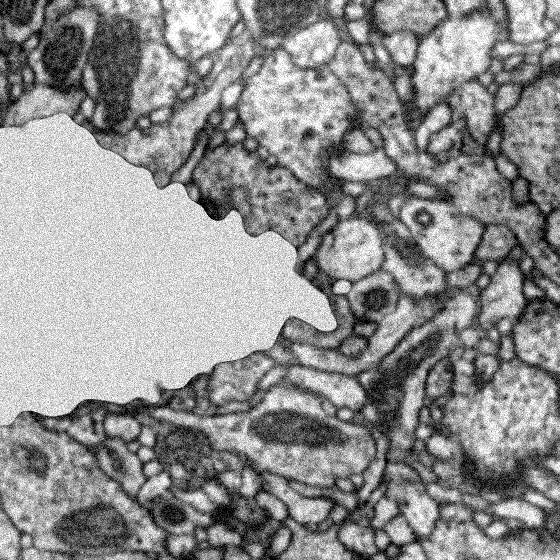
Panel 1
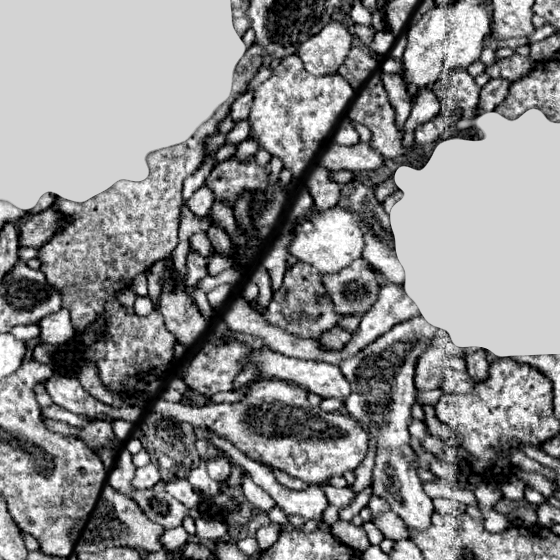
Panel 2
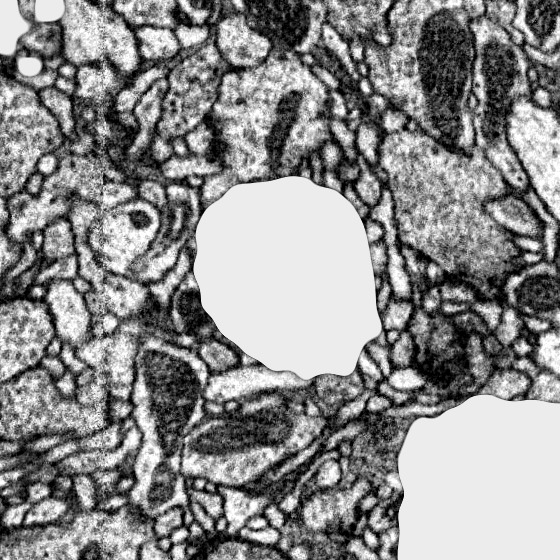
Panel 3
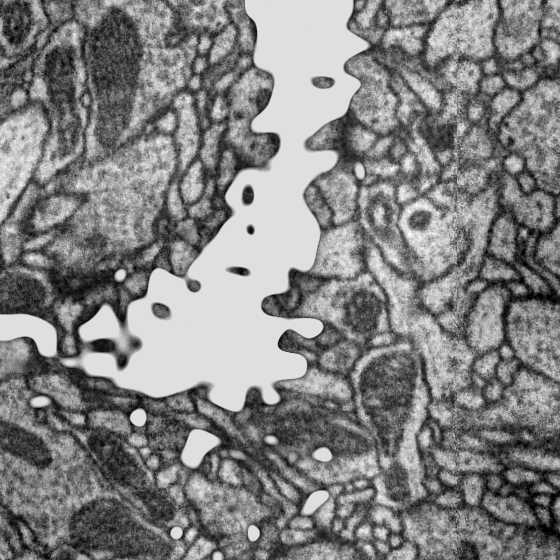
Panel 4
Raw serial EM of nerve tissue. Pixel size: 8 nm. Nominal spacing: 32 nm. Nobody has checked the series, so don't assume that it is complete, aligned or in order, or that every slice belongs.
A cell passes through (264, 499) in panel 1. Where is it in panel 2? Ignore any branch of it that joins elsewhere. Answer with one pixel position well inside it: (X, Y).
(257, 497)

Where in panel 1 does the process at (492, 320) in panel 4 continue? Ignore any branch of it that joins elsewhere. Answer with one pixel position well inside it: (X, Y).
(503, 299)

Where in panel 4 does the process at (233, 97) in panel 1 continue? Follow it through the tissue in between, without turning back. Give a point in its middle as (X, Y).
(218, 110)

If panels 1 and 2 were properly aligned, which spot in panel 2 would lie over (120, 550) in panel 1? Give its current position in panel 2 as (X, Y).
(112, 545)

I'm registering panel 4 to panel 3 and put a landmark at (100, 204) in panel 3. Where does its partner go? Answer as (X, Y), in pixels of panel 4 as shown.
(459, 204)

